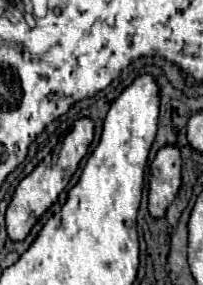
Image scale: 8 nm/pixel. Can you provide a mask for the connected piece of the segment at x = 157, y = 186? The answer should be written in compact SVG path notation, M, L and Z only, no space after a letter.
M163 147L151 163L149 213L155 219L165 217L181 187L181 153L177 147Z

